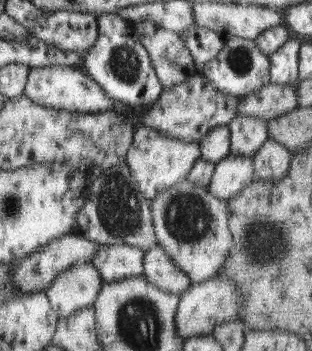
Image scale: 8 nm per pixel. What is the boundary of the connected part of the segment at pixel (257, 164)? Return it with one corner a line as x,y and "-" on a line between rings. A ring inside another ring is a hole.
266,140
251,156
255,179
276,179
282,175
286,177
291,166
291,155
281,144

